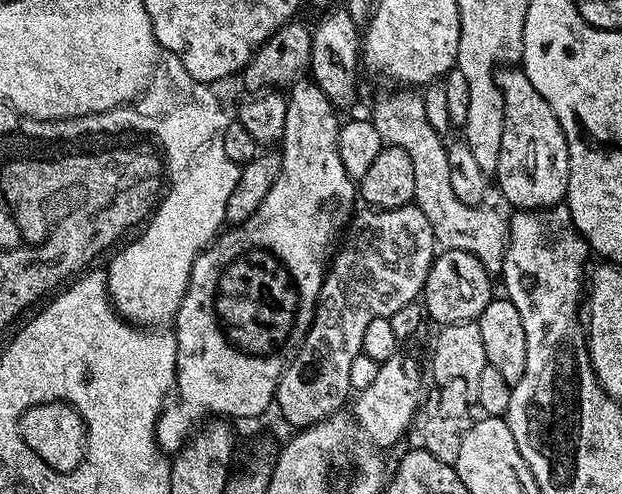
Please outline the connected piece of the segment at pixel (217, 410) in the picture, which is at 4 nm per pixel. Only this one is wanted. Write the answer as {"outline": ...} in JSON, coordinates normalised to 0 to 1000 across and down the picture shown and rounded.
{"outline":[[[502,166],[497,172],[495,188],[484,198],[482,206],[479,211],[468,209],[458,223],[452,344],[445,364],[434,379],[432,391],[428,393],[428,401],[415,417],[415,425],[387,453],[355,468],[346,486],[334,494],[326,508],[315,514],[315,528],[310,530],[309,545],[302,557],[302,577],[296,583],[296,601],[293,611],[281,621],[285,729],[280,794],[281,800],[289,800],[289,818],[297,826],[297,834],[277,834],[272,842],[268,836],[262,846],[251,852],[251,866],[265,866],[265,862],[305,866],[305,854],[314,842],[328,842],[333,834],[341,842],[347,842],[341,846],[367,846],[360,842],[387,846],[421,840],[424,832],[439,824],[444,806],[444,783],[450,779],[450,765],[455,761],[457,751],[463,747],[469,729],[482,715],[489,686],[494,684],[495,670],[502,666],[502,646],[508,642],[508,613],[521,577],[521,561],[531,540],[527,492],[545,470],[548,476],[550,464],[561,451],[563,439],[568,435],[566,411],[574,411],[576,405],[576,381],[556,352],[543,312],[540,287],[543,241],[540,243],[540,227],[534,221],[537,217],[535,204],[516,182],[513,168]]]}

